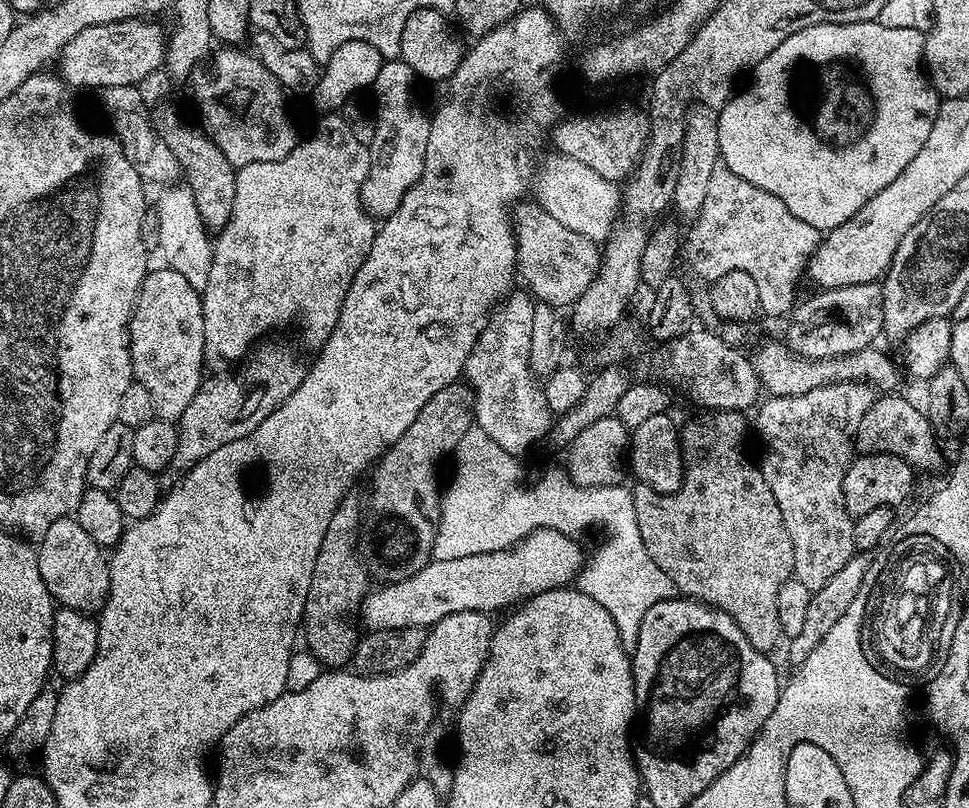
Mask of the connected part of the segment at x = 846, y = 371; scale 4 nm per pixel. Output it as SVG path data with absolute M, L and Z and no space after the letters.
M768 340L750 352L754 370L758 374L761 385L768 396L804 396L805 393L825 384L837 382L867 382L884 394L897 391L900 384L901 369L892 362L891 358L880 349L880 346L863 348L845 356L832 356L829 360L806 360L792 355L787 344Z

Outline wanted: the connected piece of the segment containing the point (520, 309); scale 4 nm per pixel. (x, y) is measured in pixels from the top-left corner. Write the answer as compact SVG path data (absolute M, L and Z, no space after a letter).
M527 291L515 292L505 295L495 311L489 315L484 329L474 342L472 353L466 358L462 376L467 387L472 390L475 427L485 431L504 451L520 458L523 457L523 452L530 451L540 439L543 441L547 437L554 420L549 413L543 387L534 382L532 367L528 365L530 334L534 334L534 310L537 301Z

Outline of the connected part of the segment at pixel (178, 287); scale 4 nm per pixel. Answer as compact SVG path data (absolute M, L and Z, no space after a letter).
M167 266L153 267L148 275L144 277L140 292L136 296L136 304L132 308L132 317L128 323L128 349L132 359L132 375L135 383L146 386L146 390L150 393L150 399L154 402L157 417L161 420L179 421L180 415L186 411L186 406L190 406L190 402L194 402L194 394L200 392L200 381L205 379L206 376L206 371L204 372L206 361L204 359L204 301L201 293L196 291L194 286L190 285L178 270Z

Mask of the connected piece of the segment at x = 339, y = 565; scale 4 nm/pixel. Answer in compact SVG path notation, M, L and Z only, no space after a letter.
M346 494L344 497L340 499L340 505L336 507L334 510L334 514L330 518L330 526L326 526L326 538L322 538L322 546L318 550L318 558L314 562L314 574L310 578L310 590L308 591L308 597L306 598L306 606L304 607L304 618L302 621L302 640L304 643L304 640L306 643L307 651L312 652L314 658L320 660L321 665L325 669L328 670L340 670L343 669L345 666L351 665L353 663L355 654L356 654L356 646L358 643L358 631L356 632L356 628L354 625L351 624L350 621L347 620L346 617L344 617L344 612L352 612L361 607L364 602L364 597L368 595L370 591L370 577L368 574L368 569L366 567L365 561L362 559L360 560L360 556L358 553L356 553L356 540L358 544L358 537L361 535L362 532L362 504L360 501L360 504L358 501L355 500L354 497L352 497L352 494Z

